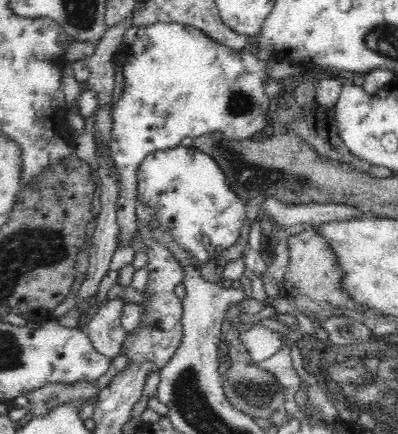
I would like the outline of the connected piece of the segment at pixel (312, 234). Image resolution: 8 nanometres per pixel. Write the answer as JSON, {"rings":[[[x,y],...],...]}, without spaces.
{"rings":[[[307,225],[306,229],[300,233],[297,233],[288,238],[288,241],[284,245],[284,248],[289,248],[289,265],[286,273],[284,274],[284,280],[288,280],[294,288],[296,288],[296,297],[291,300],[292,304],[296,306],[297,311],[304,311],[308,313],[310,319],[312,317],[319,317],[321,319],[326,319],[326,317],[340,316],[343,315],[344,310],[372,310],[376,314],[380,314],[379,311],[376,312],[374,309],[369,309],[365,305],[360,305],[356,303],[348,294],[345,289],[341,288],[341,277],[343,276],[343,271],[339,268],[337,264],[337,257],[331,250],[331,247],[326,243],[326,240],[317,232],[317,227],[315,225]]]}

